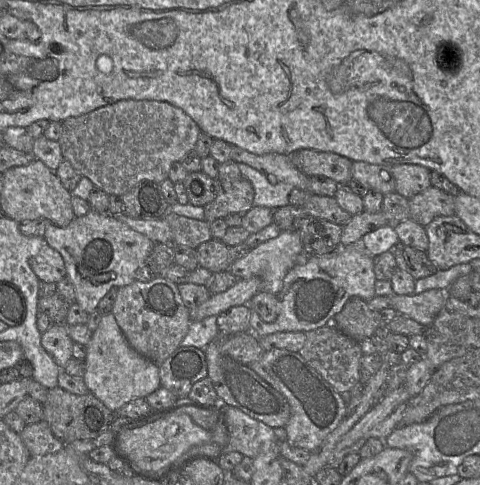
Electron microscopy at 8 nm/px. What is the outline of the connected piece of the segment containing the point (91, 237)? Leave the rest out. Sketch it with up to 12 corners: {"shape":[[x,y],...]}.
{"shape":[[90,210],[44,237],[88,314],[133,283],[155,242]]}

